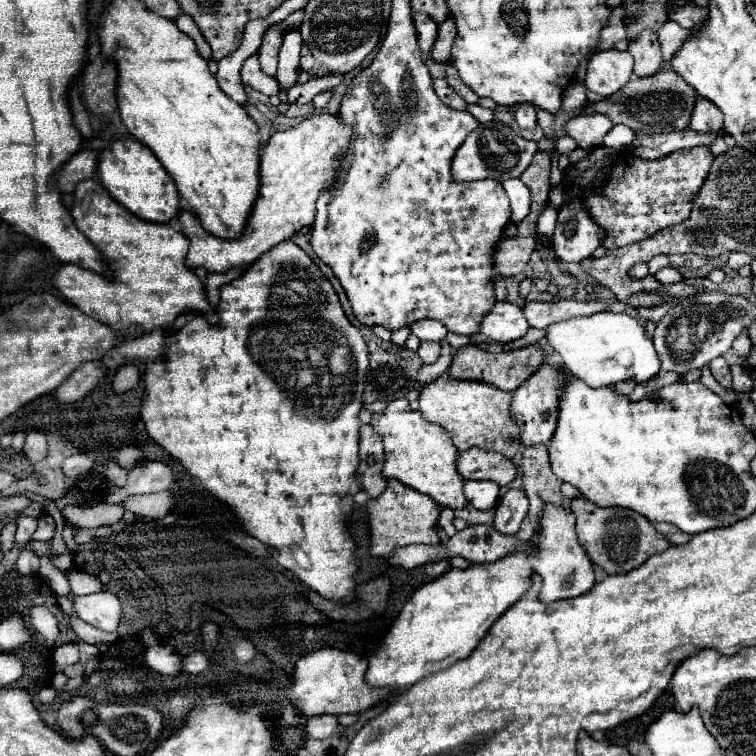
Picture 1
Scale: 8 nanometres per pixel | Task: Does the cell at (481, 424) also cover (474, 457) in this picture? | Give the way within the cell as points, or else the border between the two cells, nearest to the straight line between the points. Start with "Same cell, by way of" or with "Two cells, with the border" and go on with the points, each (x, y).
Two cells, with the border (460, 451), (477, 447), (481, 448), (481, 450), (498, 452), (511, 459)

